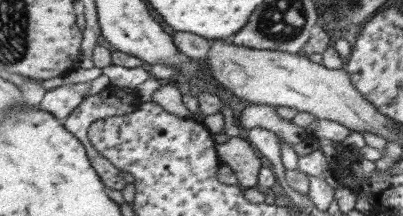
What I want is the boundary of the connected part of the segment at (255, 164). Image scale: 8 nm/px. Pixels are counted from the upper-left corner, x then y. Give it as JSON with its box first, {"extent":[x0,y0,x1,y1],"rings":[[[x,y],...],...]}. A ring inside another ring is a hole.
{"extent":[217,136,262,188],"rings":[[[246,136],[231,137],[223,144],[217,144],[222,163],[227,163],[237,175],[239,184],[246,188],[258,188],[262,161],[258,149]]]}

